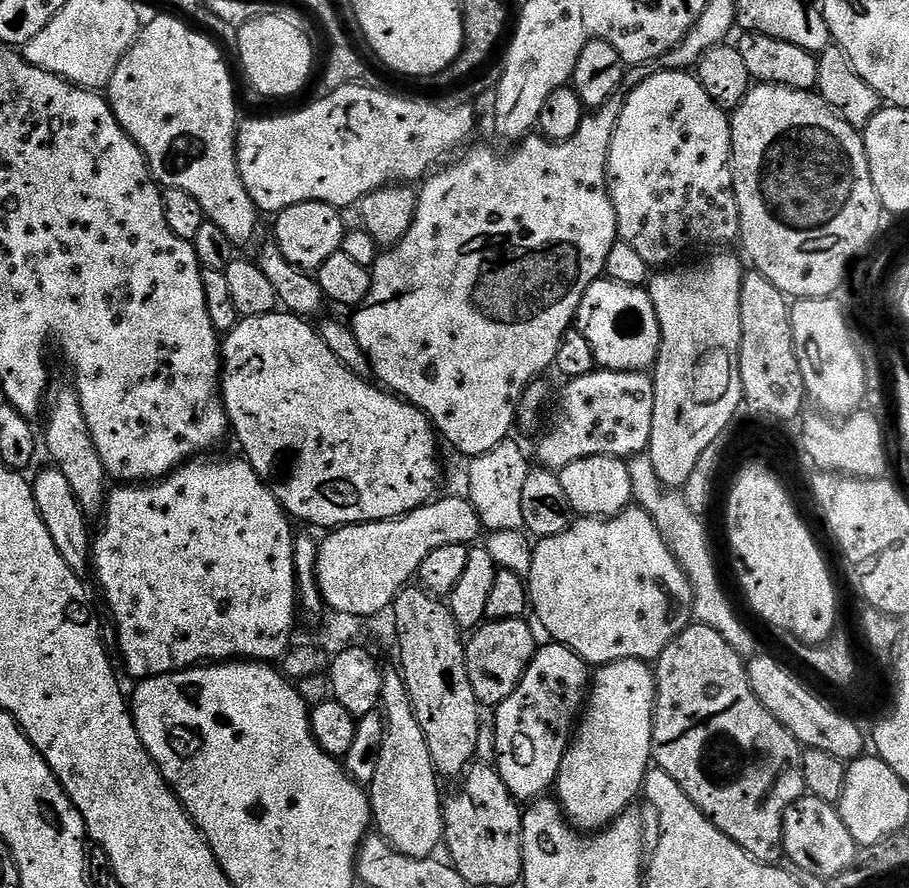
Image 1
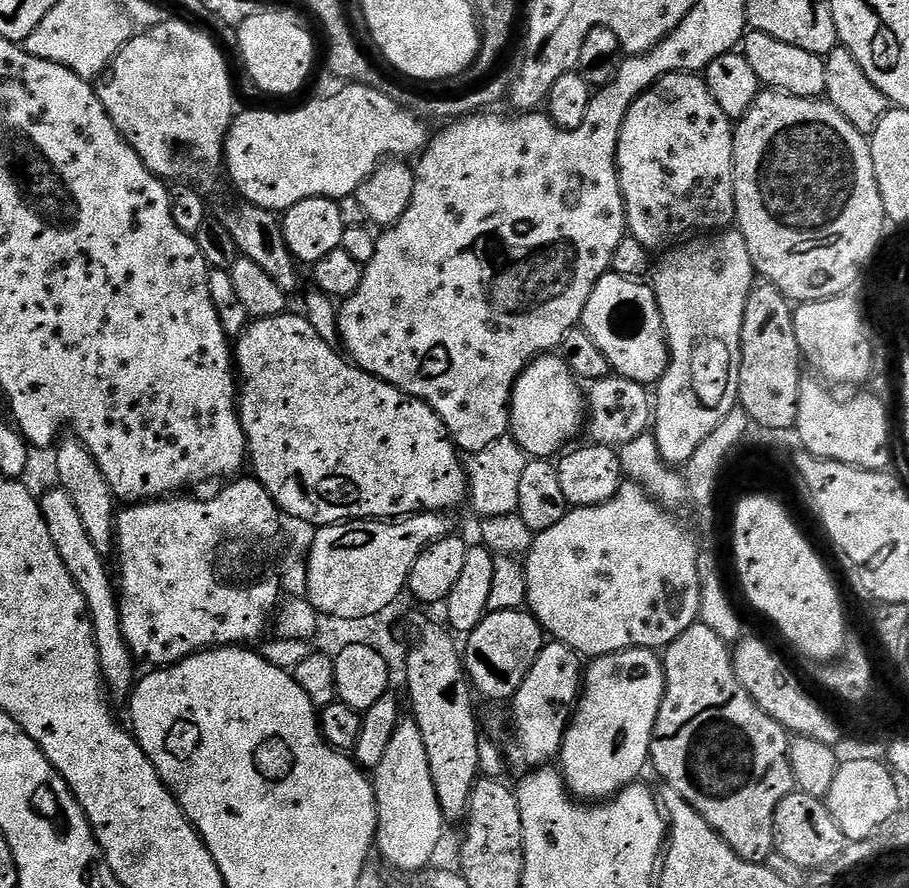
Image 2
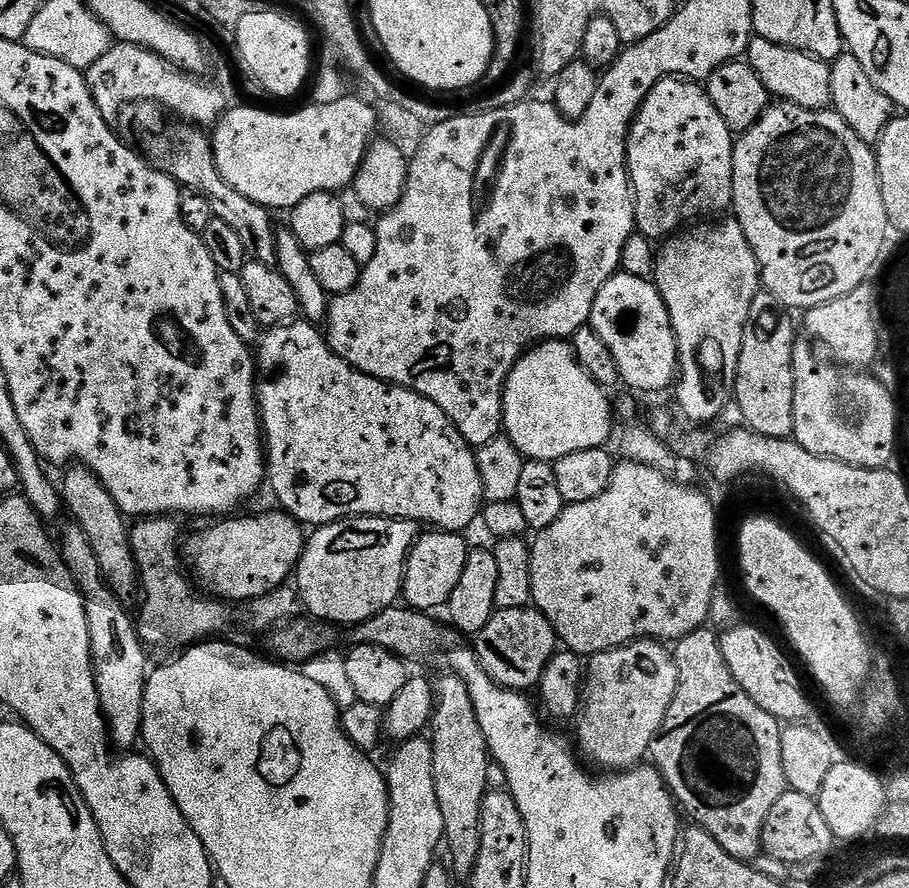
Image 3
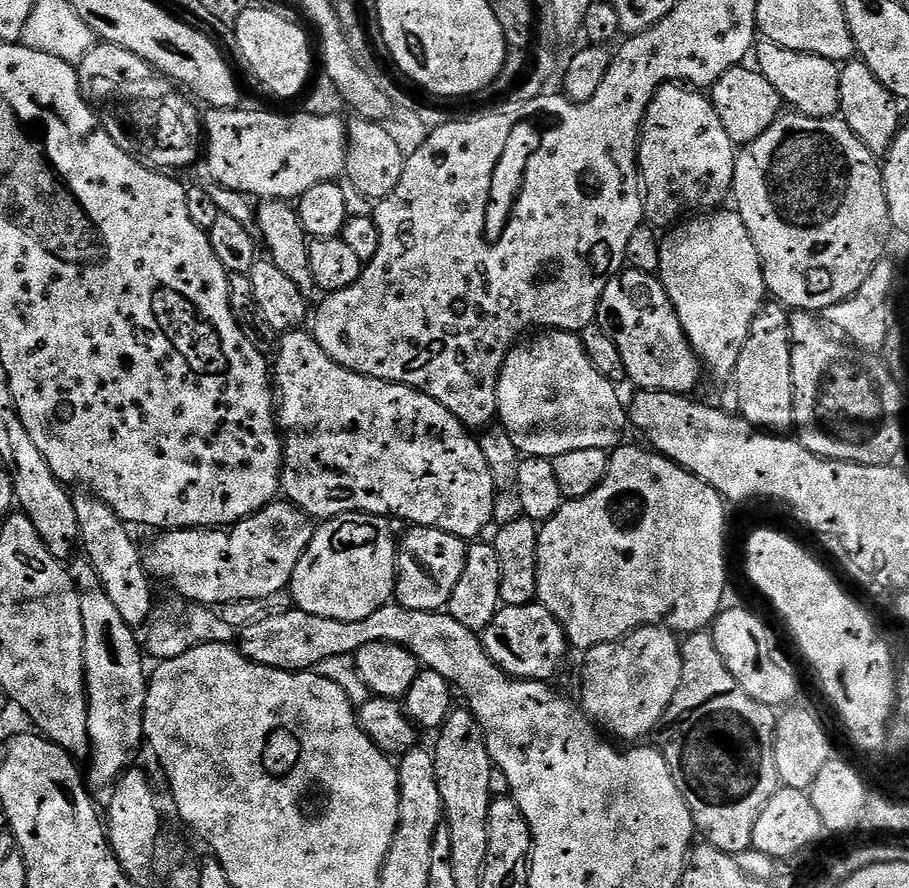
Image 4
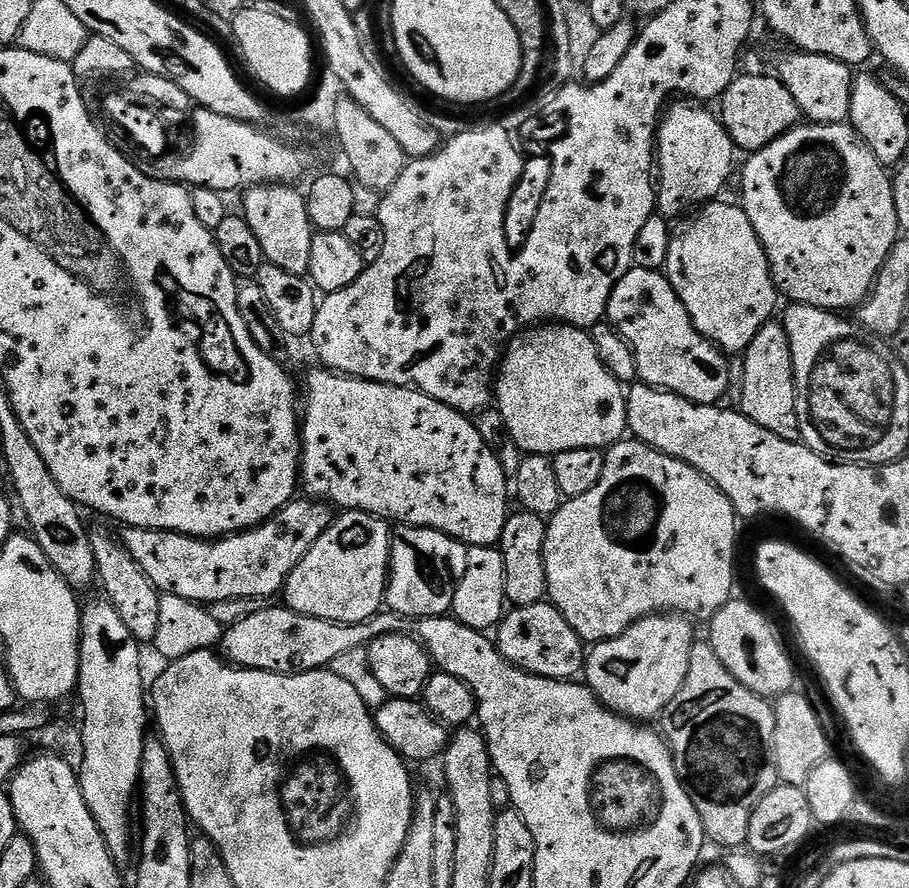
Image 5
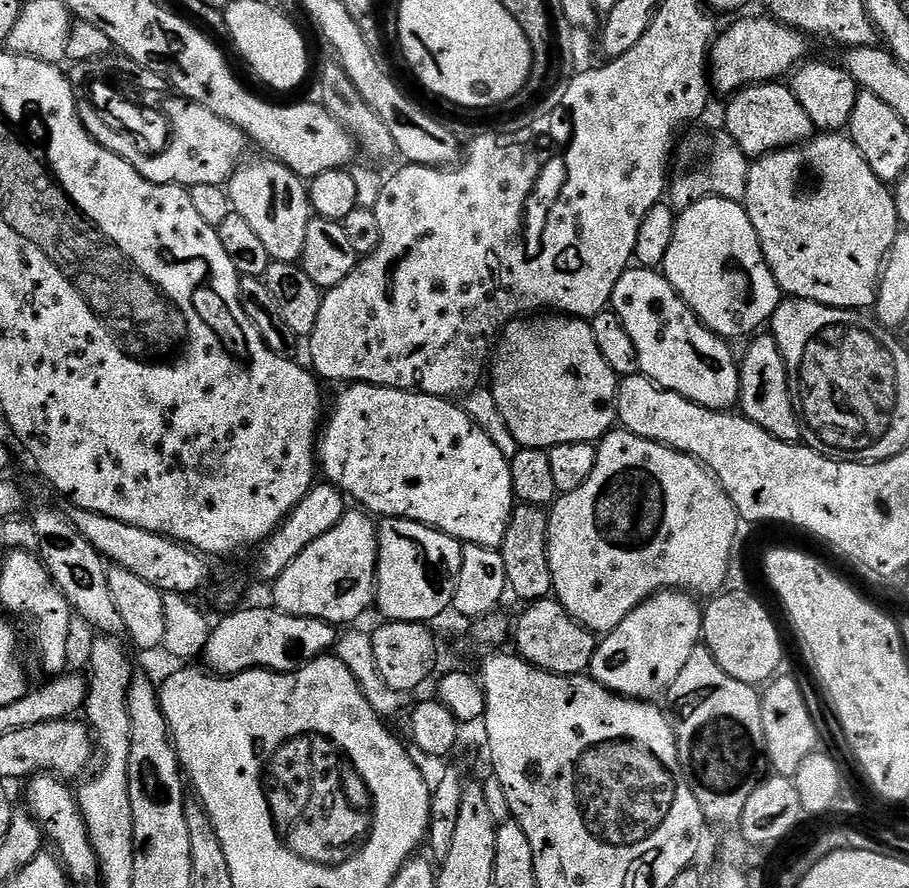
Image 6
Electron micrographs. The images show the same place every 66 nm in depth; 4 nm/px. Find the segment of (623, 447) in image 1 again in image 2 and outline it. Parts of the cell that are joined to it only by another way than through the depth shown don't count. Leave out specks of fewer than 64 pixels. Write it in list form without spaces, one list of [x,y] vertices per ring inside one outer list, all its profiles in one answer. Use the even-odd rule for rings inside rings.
[[[610,374],[601,380],[591,381],[586,388],[586,436],[594,444],[620,449],[626,442],[634,442],[643,432],[649,431],[654,420],[654,400],[643,384]]]

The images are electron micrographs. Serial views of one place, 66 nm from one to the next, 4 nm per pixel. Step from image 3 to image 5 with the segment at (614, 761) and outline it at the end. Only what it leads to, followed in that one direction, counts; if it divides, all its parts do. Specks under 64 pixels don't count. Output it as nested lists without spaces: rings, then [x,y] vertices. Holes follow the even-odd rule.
[[[656,618],[637,621],[622,634],[618,634],[618,638],[604,640],[587,653],[582,669],[583,679],[605,708],[639,722],[641,727],[651,727],[659,721],[660,712],[666,710],[666,702],[674,698],[674,690],[678,690],[686,639],[685,633],[679,631],[681,629],[675,623],[661,622]]]

